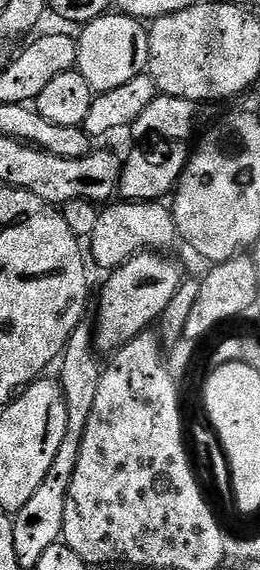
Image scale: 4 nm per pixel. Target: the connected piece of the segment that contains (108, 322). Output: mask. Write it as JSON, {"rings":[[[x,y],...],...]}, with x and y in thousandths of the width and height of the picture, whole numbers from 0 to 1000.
{"rings":[[[535,446],[496,456],[488,463],[465,463],[462,468],[435,472],[408,491],[408,500],[392,505],[392,514],[373,514],[369,533],[377,526],[377,563],[358,563],[362,600],[373,616],[392,621],[435,621],[458,611],[473,611],[492,598],[523,593],[581,574],[577,568],[619,556],[627,544],[662,530],[662,516],[692,509],[708,479],[685,472],[685,463],[669,456],[650,456],[638,446]]]}

